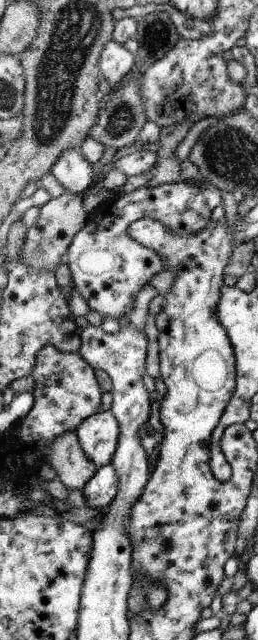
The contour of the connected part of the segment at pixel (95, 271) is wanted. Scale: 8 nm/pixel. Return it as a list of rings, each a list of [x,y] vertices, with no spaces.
[[[207,181],[207,185],[207,188],[201,184],[183,183],[164,183],[153,187],[141,186],[133,192],[111,193],[111,197],[107,197],[93,209],[85,226],[73,237],[65,260],[71,271],[73,286],[85,298],[90,310],[100,314],[103,321],[112,318],[119,322],[120,318],[131,314],[131,310],[135,306],[135,294],[151,280],[153,274],[167,268],[167,260],[158,251],[135,242],[130,235],[130,225],[142,218],[152,218],[166,224],[171,234],[187,236],[187,234],[197,234],[197,232],[205,230],[209,226],[207,220],[211,220],[213,208],[222,204],[221,191],[209,181]]]

